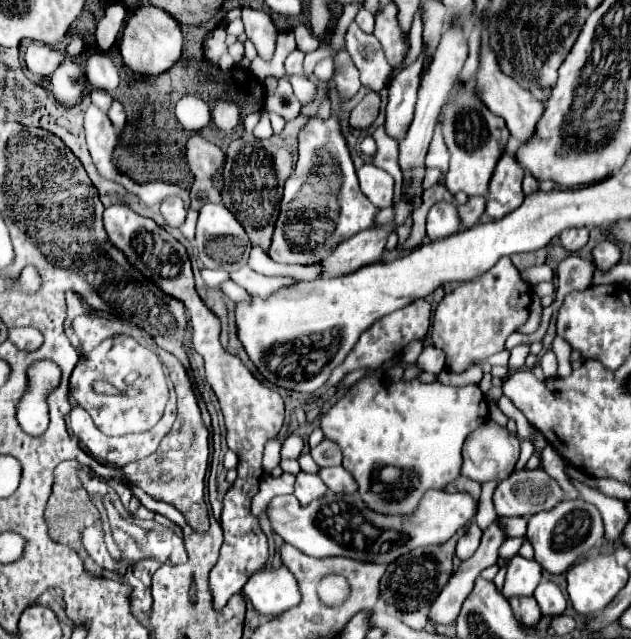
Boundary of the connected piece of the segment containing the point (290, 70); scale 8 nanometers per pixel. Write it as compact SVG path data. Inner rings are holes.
M296 49L292 53L288 55L288 57L285 60L284 67L286 69L286 72L289 75L301 75L307 78L309 81L316 83L319 80L317 77L312 73L310 75L306 75L303 71L303 60L304 60L305 54Z

